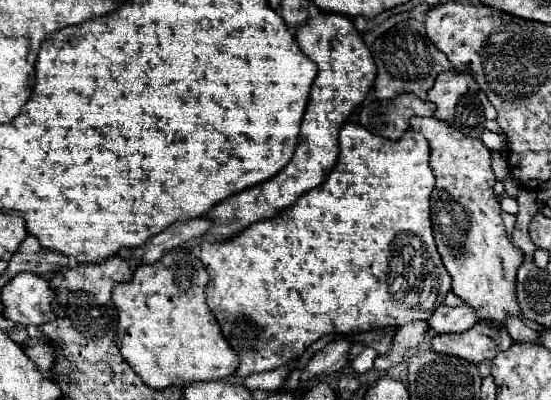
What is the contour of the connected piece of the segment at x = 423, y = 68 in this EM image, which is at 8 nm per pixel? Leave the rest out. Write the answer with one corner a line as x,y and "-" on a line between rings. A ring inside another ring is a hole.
414,19
398,23
394,29
374,41
374,61
378,67
374,93
378,99
394,99
400,93
414,93
416,97
426,101
426,93
428,89
432,89
436,77
452,69
446,55
438,51
426,37
424,23

